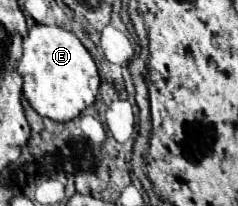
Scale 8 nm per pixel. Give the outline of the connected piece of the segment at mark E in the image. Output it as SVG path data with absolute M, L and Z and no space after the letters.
M34 25L30 29L28 37L24 39L24 55L18 61L18 73L24 79L24 97L34 111L40 117L62 123L72 121L86 107L94 105L100 89L100 75L88 49L74 33L56 25Z

